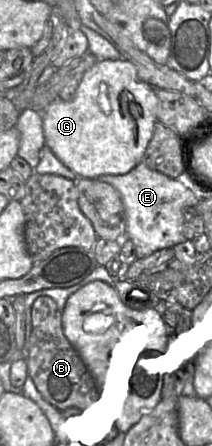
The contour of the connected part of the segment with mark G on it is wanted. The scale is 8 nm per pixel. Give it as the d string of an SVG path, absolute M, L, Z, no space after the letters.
M103 60L80 79L72 101L52 102L43 115L46 146L81 178L130 172L143 159L157 120L155 88L142 81L128 60Z

